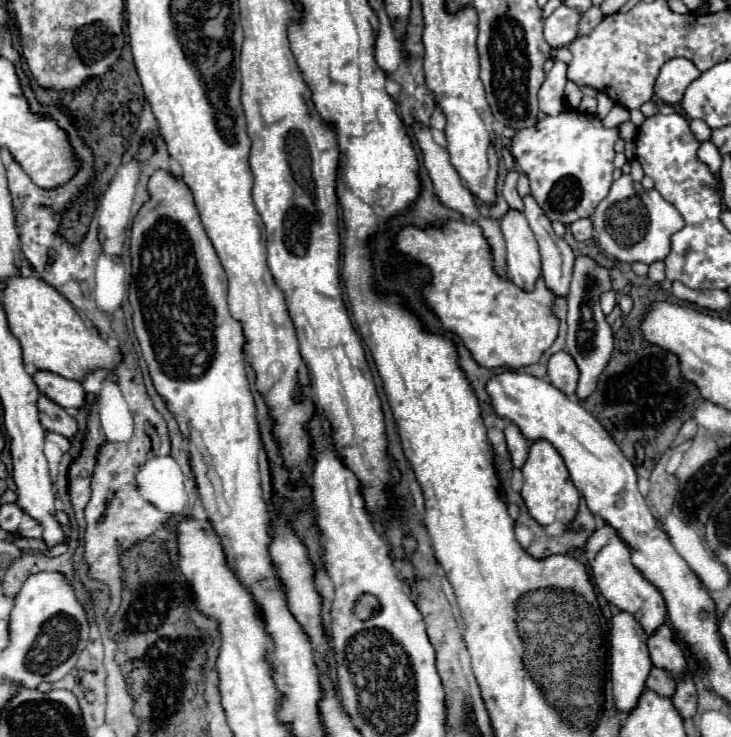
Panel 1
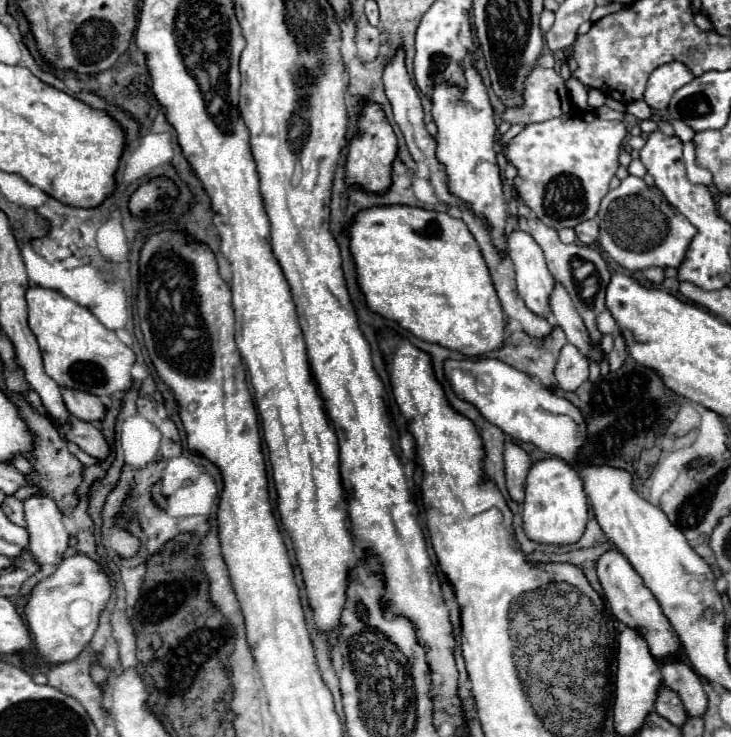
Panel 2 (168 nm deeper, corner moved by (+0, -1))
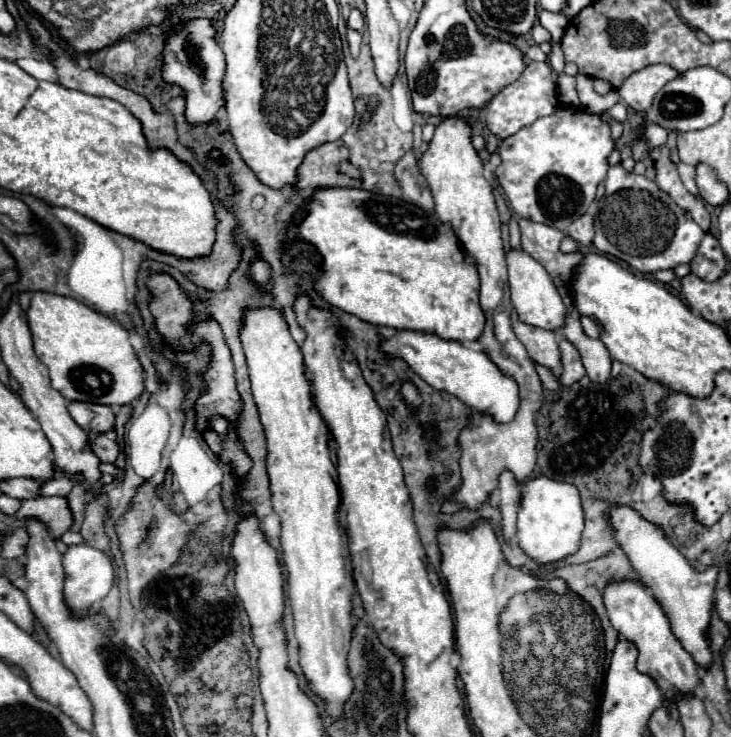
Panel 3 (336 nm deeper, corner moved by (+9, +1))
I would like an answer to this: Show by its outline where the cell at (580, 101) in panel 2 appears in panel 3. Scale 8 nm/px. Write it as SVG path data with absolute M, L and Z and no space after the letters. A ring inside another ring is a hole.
M553 45L553 51L549 53L549 65L553 67L553 71L557 75L563 75L563 65L565 65L565 59L563 59L563 51L559 45Z

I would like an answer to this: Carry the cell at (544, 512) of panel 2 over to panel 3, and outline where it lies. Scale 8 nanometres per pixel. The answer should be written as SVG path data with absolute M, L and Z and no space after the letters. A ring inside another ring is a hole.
M539 475L521 483L521 507L517 519L517 543L519 547L539 563L559 561L579 549L583 531L583 507L575 485Z

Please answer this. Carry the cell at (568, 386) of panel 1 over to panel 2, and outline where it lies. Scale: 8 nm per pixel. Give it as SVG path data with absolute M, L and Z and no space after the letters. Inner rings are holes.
M566 343L560 351L558 365L556 365L558 385L564 391L578 389L588 379L588 367L590 367L588 359L572 343Z

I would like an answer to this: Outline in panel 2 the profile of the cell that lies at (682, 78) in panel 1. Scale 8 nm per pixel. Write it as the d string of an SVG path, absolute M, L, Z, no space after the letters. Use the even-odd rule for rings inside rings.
M674 61L674 63L660 65L658 69L652 71L652 75L648 79L648 85L644 91L644 101L652 109L666 109L674 91L688 85L692 79L694 79L694 75L684 63Z

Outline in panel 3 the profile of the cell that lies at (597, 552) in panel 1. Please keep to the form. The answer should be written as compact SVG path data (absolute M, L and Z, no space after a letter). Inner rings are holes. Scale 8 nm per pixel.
M611 579L603 591L603 603L609 613L609 621L613 629L619 631L619 635L629 639L639 649L637 669L641 673L651 675L667 697L669 693L673 693L673 689L689 689L689 693L695 689L699 681L697 665L671 633L669 621L661 611L661 605L647 591L647 587L631 579Z

